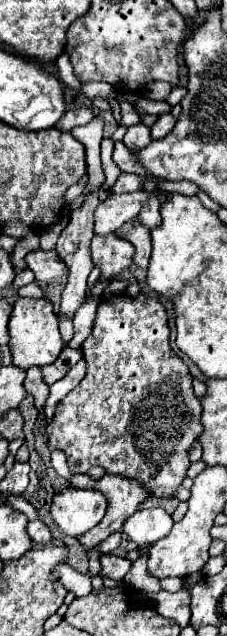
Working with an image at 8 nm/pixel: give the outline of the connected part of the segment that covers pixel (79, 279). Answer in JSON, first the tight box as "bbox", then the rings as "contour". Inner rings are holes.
{"bbox":[57,191,111,317],"contour":[[[95,191],[87,197],[85,205],[71,211],[71,221],[69,225],[63,229],[59,241],[57,241],[57,253],[59,259],[65,261],[65,265],[69,267],[69,275],[67,275],[67,287],[61,293],[61,313],[67,317],[73,317],[73,313],[77,311],[77,307],[85,301],[85,291],[87,291],[87,277],[93,269],[93,261],[91,261],[91,237],[93,237],[93,229],[91,229],[91,221],[93,221],[93,209],[99,205],[99,201],[105,201],[107,197],[111,197],[109,191]]]}

